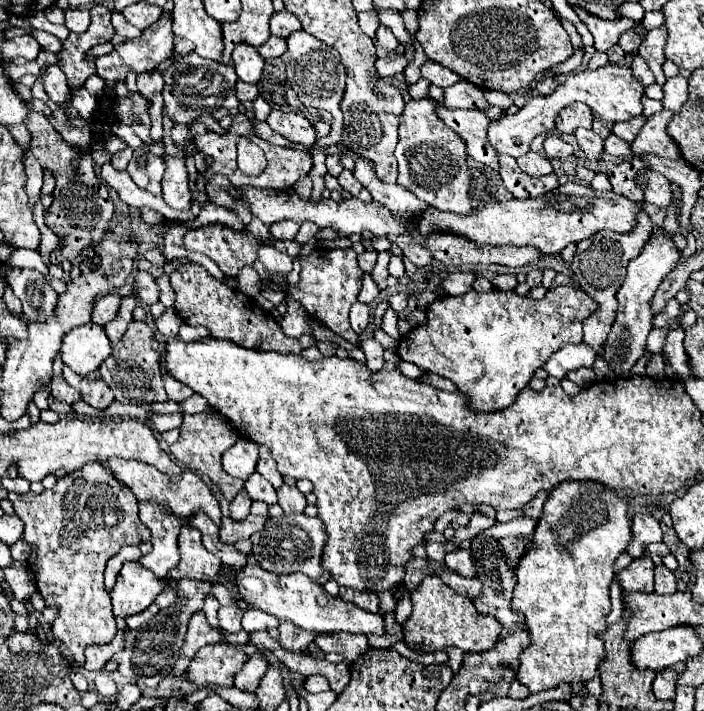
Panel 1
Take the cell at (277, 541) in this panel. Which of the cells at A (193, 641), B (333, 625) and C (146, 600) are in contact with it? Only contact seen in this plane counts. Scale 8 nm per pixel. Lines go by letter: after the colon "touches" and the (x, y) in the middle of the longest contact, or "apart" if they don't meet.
A: apart
B: touches (284, 574)
C: apart

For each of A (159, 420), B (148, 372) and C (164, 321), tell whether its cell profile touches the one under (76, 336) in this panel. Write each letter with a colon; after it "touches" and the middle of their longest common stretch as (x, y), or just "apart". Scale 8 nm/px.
A: apart
B: touches (101, 363)
C: apart

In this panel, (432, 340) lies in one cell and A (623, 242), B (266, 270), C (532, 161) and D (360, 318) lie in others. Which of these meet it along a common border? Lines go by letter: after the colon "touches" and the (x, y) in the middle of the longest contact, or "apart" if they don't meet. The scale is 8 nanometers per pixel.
A: touches (591, 313)
B: apart
C: apart
D: apart

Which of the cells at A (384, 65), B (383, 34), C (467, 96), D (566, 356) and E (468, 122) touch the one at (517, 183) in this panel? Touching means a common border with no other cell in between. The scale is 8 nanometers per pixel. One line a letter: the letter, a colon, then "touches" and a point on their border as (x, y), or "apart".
A: apart
B: apart
C: apart
D: apart
E: touches (499, 162)

